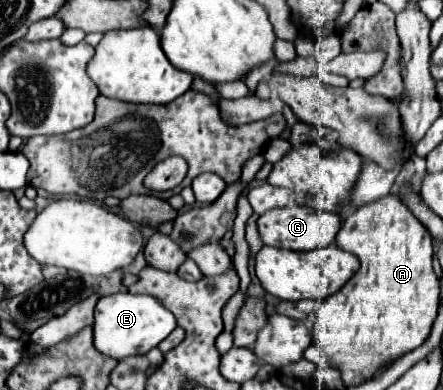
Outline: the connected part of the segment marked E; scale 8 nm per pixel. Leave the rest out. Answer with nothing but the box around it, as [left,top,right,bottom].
[93,294,177,360]

